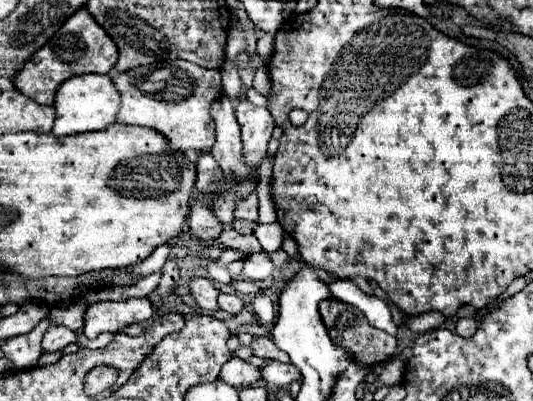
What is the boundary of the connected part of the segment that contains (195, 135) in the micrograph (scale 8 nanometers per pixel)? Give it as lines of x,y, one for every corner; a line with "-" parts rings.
170,60
164,64
132,68
128,72
114,70
110,72
110,78
120,92
120,110
116,114
116,122
144,126
164,134
170,142
170,148
176,152
184,152
188,148
212,148
216,134
210,118
210,104
222,96
218,70
206,70
186,60

